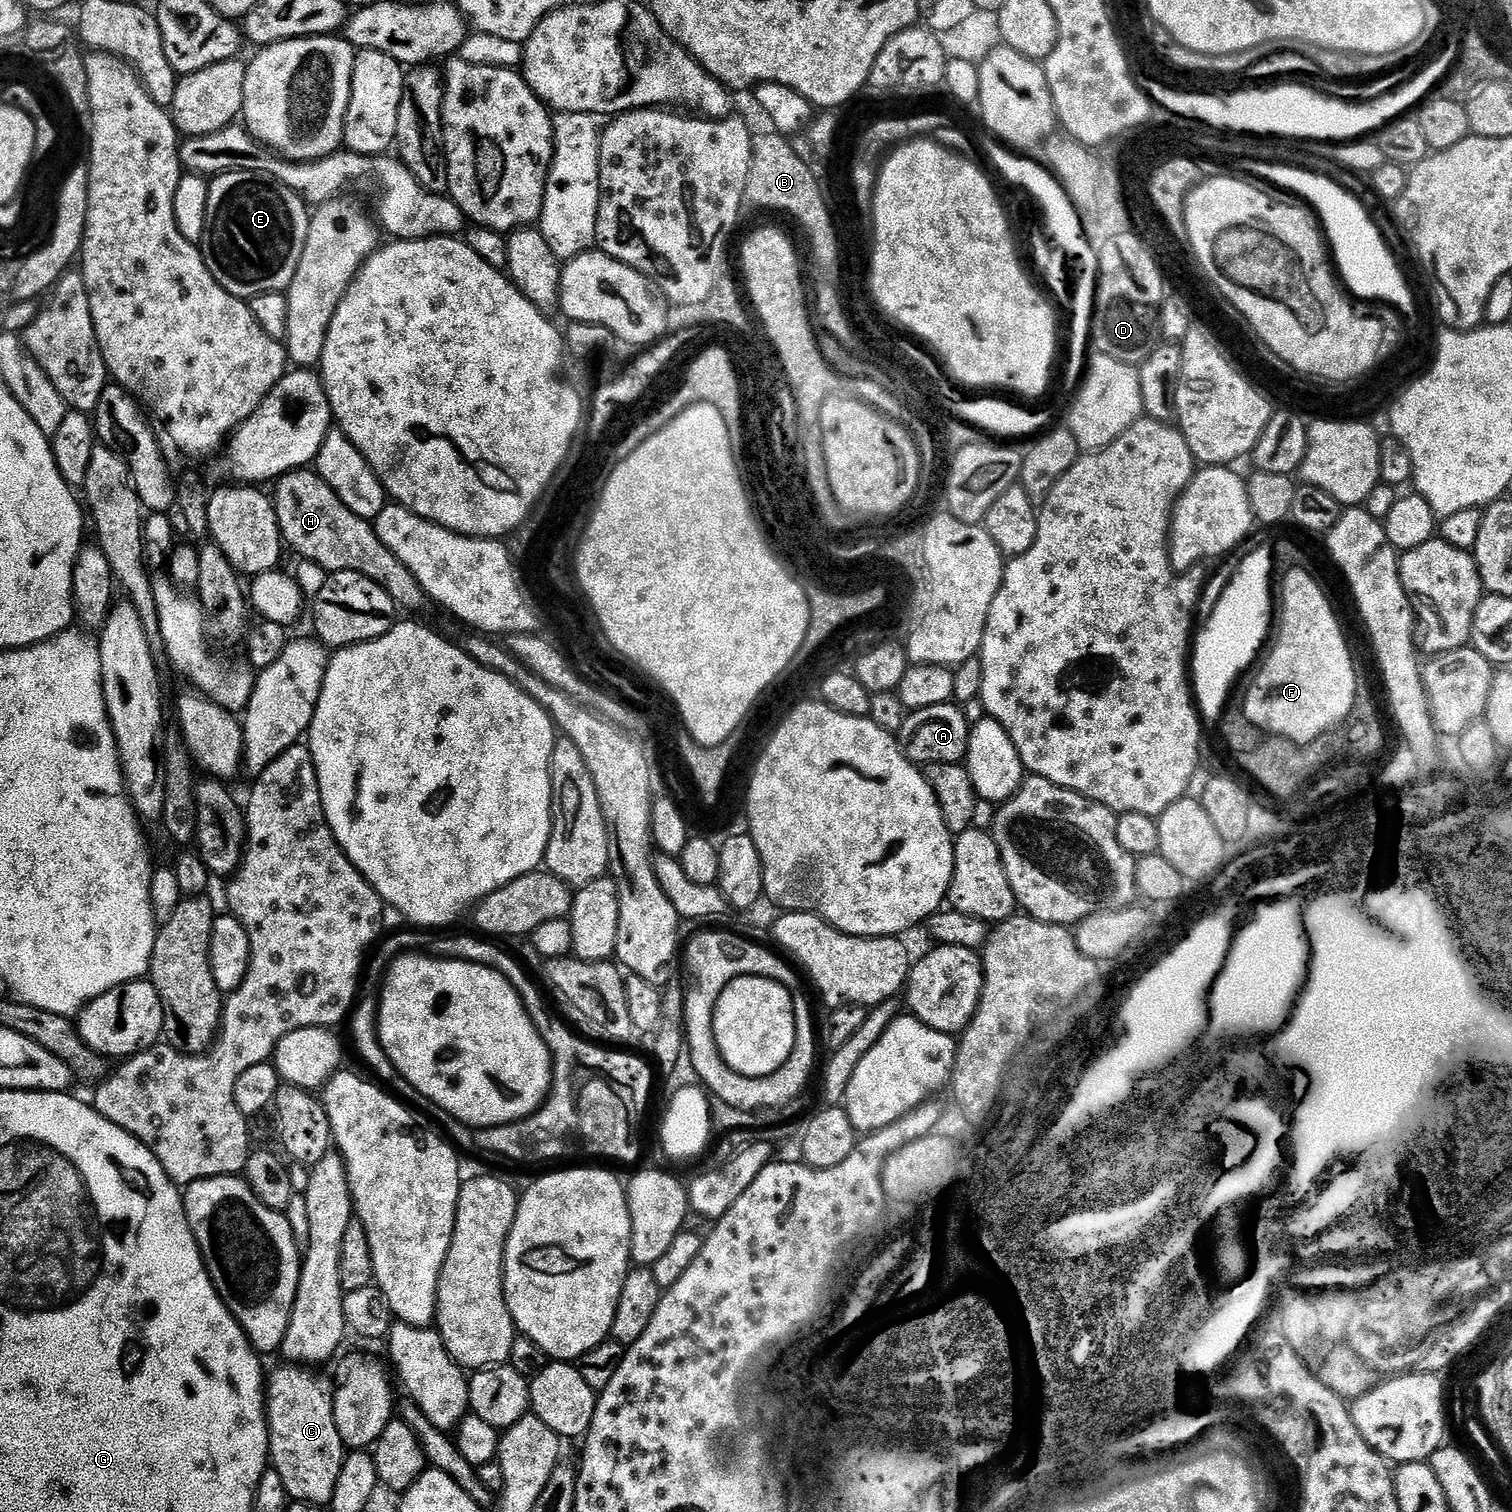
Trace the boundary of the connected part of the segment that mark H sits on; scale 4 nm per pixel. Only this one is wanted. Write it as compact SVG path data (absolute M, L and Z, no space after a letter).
M297 470L275 481L276 517L283 543L288 544L304 560L325 568L325 573L357 572L382 586L401 609L416 612L422 601L420 583L414 574L378 538L369 521L358 518L321 476L312 470Z

